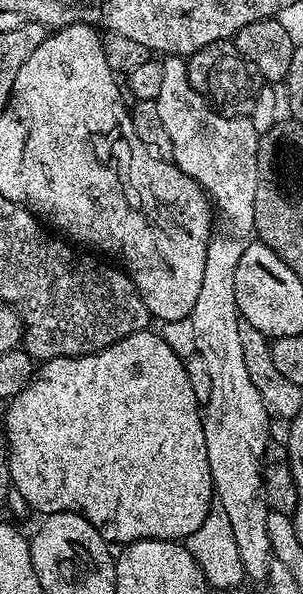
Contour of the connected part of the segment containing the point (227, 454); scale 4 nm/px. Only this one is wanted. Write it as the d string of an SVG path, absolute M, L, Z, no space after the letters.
M167 56L162 59L161 96L155 98L157 113L161 116L161 124L165 124L165 132L169 132L169 140L173 144L170 161L178 166L185 176L194 180L211 199L217 218L223 221L223 227L216 229L207 242L205 256L205 272L201 275L201 292L197 295L197 304L193 304L190 319L193 324L193 340L195 353L205 360L205 368L209 368L209 396L201 410L203 431L205 432L205 452L209 452L209 472L211 482L215 486L215 498L218 509L229 516L229 524L233 524L233 540L237 540L237 548L241 556L244 575L250 578L268 577L273 566L273 551L267 527L267 502L263 499L263 457L267 451L267 443L272 441L272 419L269 417L261 394L249 378L242 356L239 309L235 299L235 277L237 264L241 261L241 252L249 239L255 234L253 220L253 196L257 196L257 148L260 134L253 128L250 117L228 117L220 113L204 95L195 90L187 75L187 63L182 57Z

